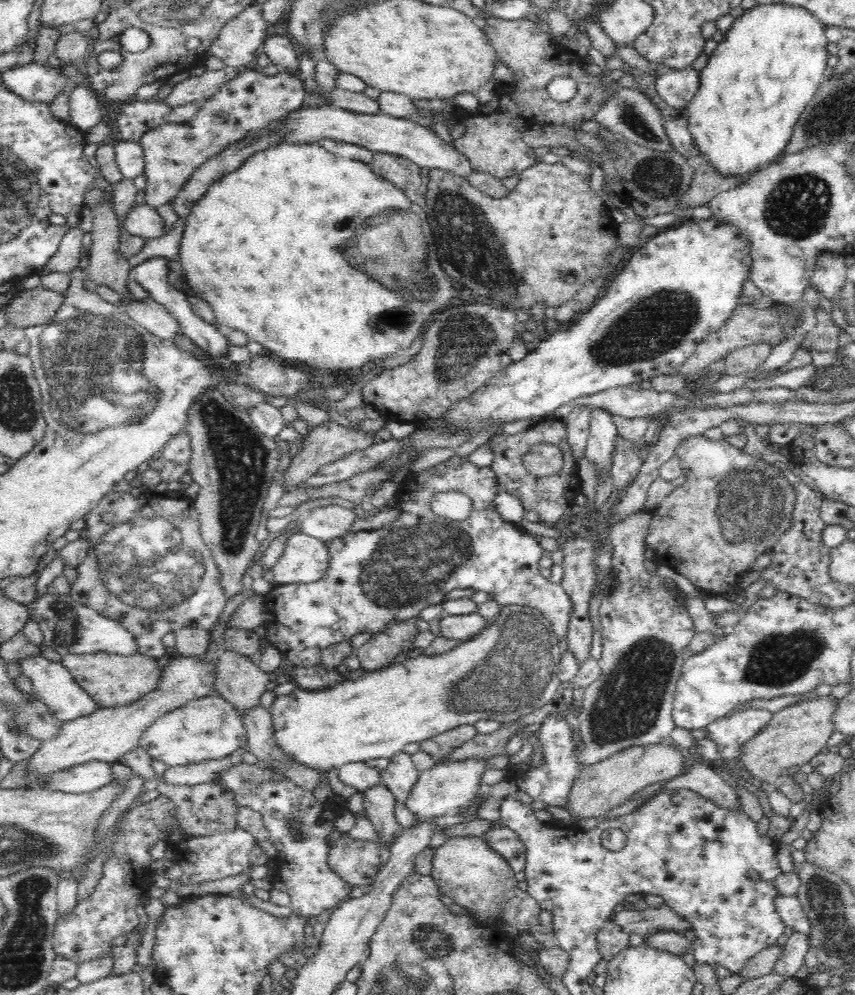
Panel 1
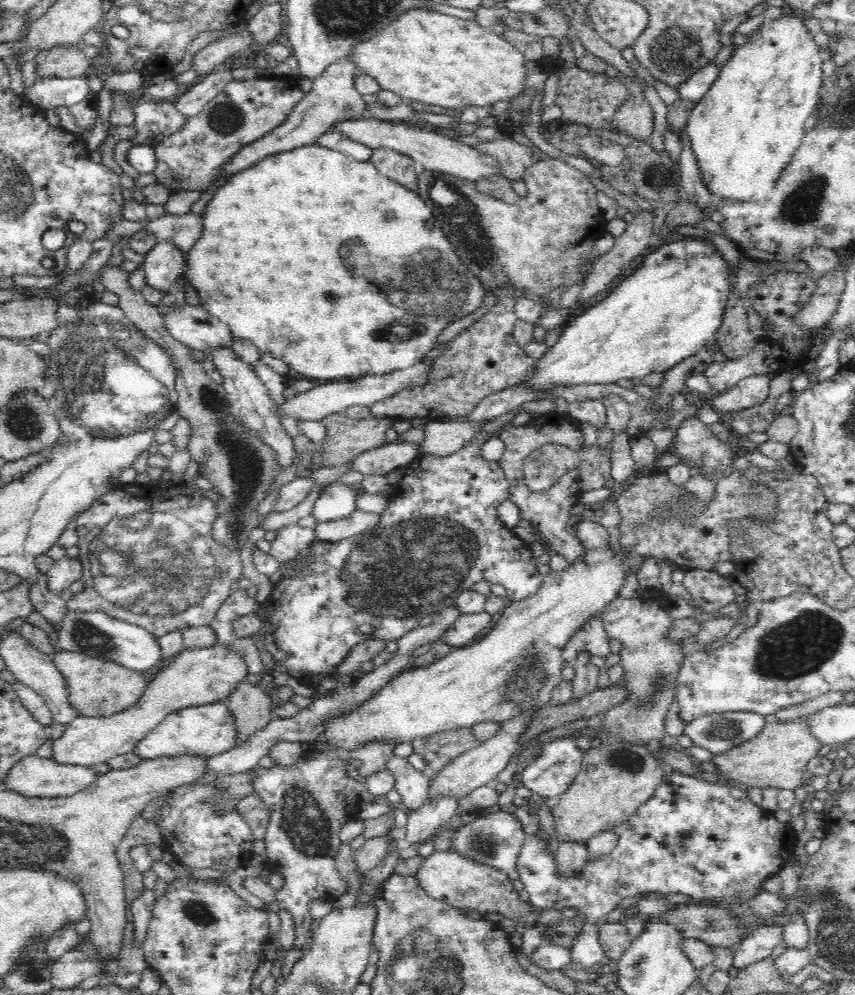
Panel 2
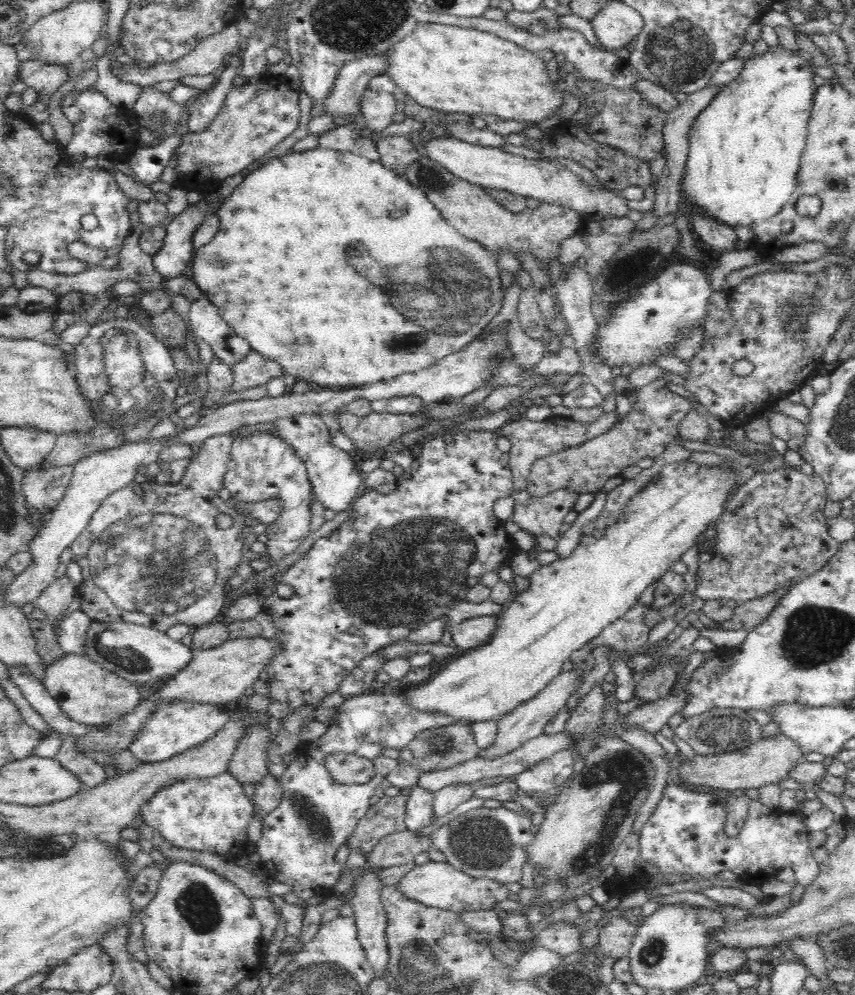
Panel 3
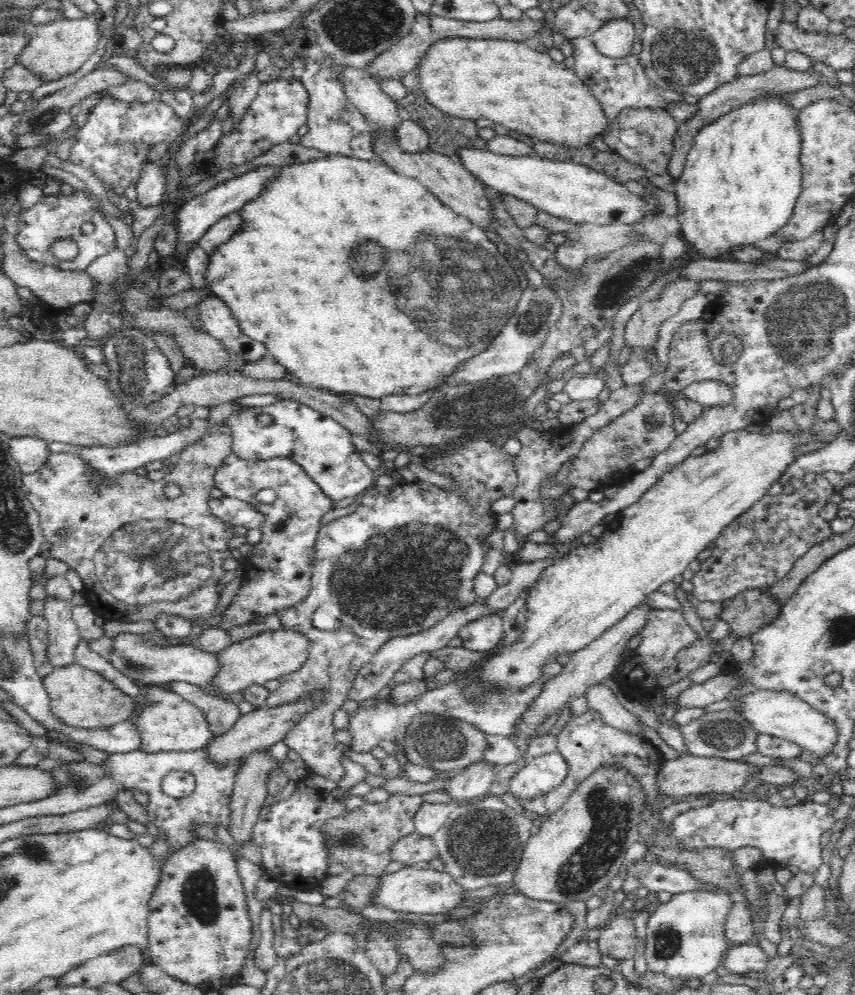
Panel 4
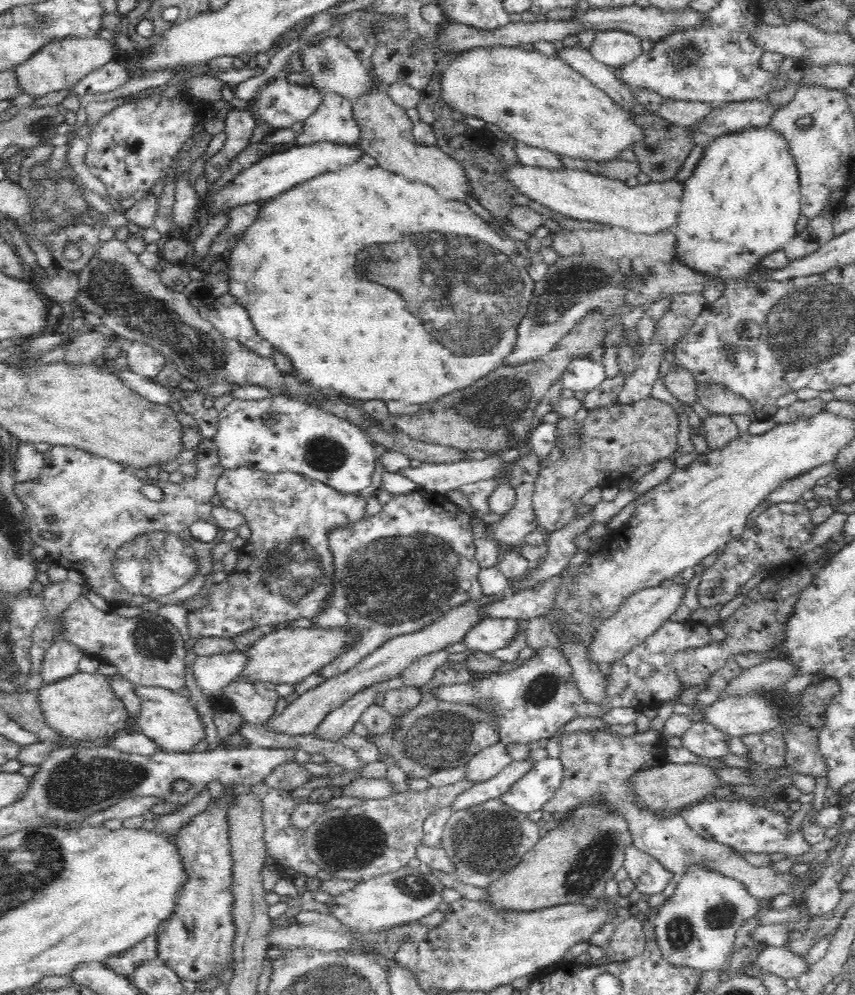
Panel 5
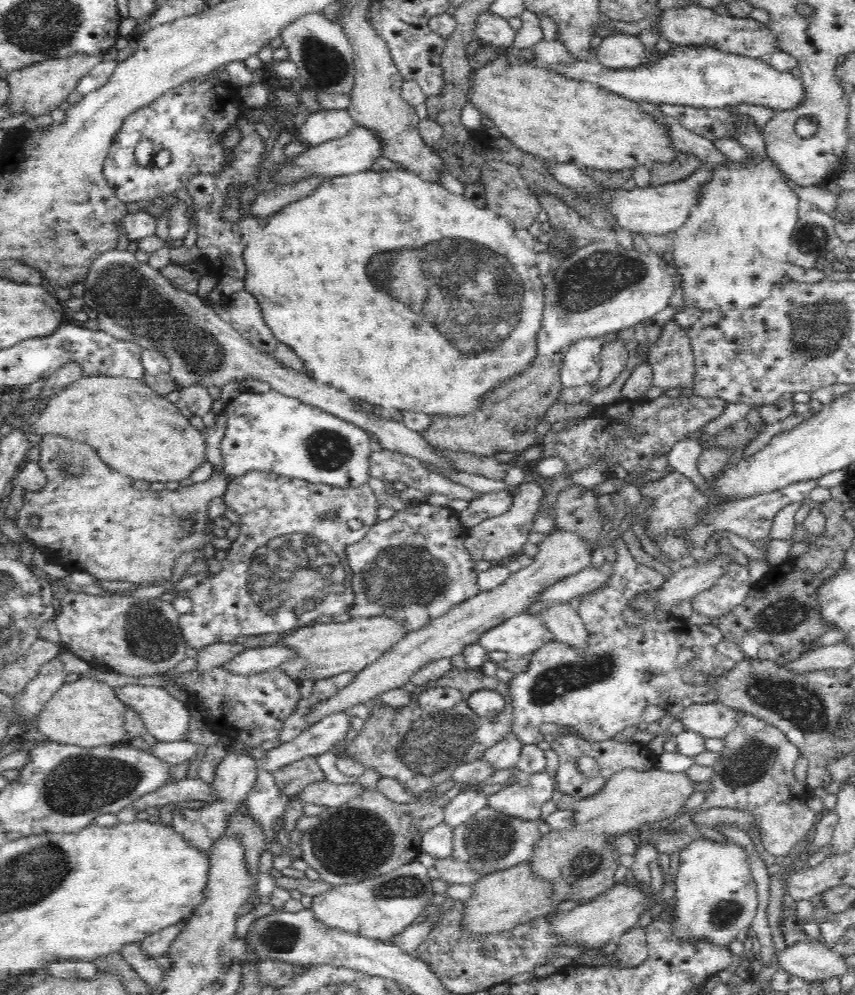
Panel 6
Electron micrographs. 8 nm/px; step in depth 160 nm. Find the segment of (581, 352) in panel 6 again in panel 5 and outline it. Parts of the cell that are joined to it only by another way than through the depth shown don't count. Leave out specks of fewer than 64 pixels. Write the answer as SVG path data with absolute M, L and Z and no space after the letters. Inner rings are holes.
M586 355L574 357L562 373L560 384L565 390L575 392L590 392L598 388L606 378L604 374L604 363L602 361L590 360Z

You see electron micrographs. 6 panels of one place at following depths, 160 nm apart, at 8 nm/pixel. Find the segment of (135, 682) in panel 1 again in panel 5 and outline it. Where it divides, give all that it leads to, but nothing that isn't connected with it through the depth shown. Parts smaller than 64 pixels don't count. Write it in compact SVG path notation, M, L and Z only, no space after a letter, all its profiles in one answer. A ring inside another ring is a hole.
M78 671L56 684L41 687L39 705L48 728L58 732L62 739L80 741L80 744L91 745L114 739L128 728L128 713L124 703L116 696L109 677L98 672Z

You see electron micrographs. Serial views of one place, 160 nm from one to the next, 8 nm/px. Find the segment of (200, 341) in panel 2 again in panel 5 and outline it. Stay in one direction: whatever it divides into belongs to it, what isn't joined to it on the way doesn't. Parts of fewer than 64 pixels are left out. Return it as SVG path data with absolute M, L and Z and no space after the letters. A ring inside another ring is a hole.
M230 293L224 294L210 304L208 320L226 337L247 345L260 356L271 356L275 349L272 343L258 334L248 310Z

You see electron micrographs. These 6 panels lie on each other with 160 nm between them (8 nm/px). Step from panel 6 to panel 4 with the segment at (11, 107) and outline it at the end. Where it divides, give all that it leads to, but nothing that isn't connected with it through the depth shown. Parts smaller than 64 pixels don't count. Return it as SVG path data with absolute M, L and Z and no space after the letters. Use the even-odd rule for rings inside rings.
M88 15L84 18L58 20L31 28L30 42L20 56L19 64L44 83L54 82L78 72L97 51L100 30L96 19L97 16Z

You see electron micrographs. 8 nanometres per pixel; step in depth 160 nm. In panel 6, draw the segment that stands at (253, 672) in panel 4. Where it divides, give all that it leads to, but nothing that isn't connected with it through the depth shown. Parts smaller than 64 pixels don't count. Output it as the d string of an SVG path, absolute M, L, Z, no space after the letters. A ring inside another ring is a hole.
M389 616L370 618L350 618L346 622L328 622L326 624L312 624L304 628L284 634L278 640L280 645L288 645L296 649L296 658L284 664L282 671L286 671L297 681L313 679L315 681L328 679L344 672L360 674L368 666L376 664L384 654L398 646L410 633L406 621L396 620Z

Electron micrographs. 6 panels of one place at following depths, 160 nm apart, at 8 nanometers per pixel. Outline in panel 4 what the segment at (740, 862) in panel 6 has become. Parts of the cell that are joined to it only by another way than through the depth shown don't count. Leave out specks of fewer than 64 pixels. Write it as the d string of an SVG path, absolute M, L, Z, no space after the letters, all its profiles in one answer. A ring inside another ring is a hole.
M709 885L707 889L692 889L673 894L669 902L657 903L653 906L646 927L646 940L644 958L648 969L656 972L664 972L671 977L702 978L710 972L714 972L724 962L730 941L726 937L726 924L732 914L732 906L736 900L732 893L726 889L720 889Z

